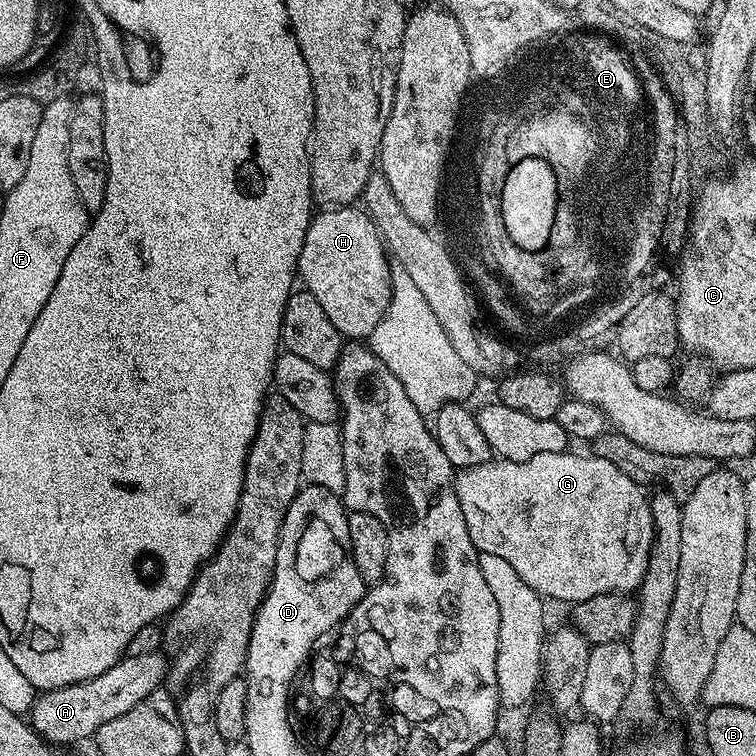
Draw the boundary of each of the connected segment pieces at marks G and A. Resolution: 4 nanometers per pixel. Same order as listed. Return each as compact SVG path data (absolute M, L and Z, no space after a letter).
M565 450L558 454L538 454L526 462L510 462L493 458L478 466L459 469L455 473L454 483L458 494L458 506L462 506L462 518L466 518L466 530L470 530L470 538L477 552L498 554L506 558L506 562L510 562L510 566L518 570L518 578L522 578L522 582L526 582L526 586L530 586L530 590L534 590L542 598L547 598L549 601L550 599L565 600L565 605L571 606L586 598L594 598L598 594L607 592L635 593L644 581L644 575L648 569L648 558L652 554L652 541L656 539L648 505L649 497L641 485L631 480L626 474L622 474L622 470L618 470L614 462L606 462L606 458L595 454L575 456L572 450Z
M140 652L137 656L132 655L125 655L124 659L110 666L110 670L98 674L98 678L41 691L32 701L31 728L53 746L76 744L87 736L88 739L95 737L97 730L106 726L106 722L114 722L114 718L138 706L142 698L146 698L154 689L165 683L170 660L160 652Z

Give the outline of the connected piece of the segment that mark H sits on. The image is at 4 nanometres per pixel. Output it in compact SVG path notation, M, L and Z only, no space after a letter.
M332 206L320 211L313 215L302 242L299 279L318 298L341 337L367 338L382 322L392 297L392 264L384 237L372 217L359 207Z

